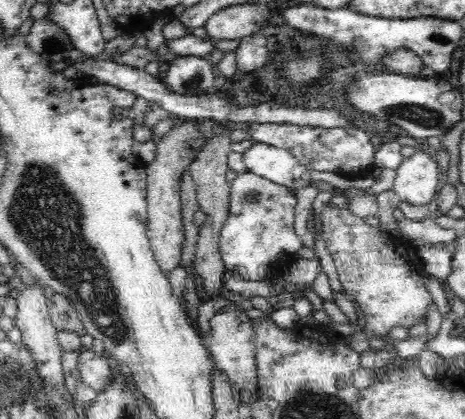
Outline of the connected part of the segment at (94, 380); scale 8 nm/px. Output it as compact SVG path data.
M82 346L77 361L78 375L76 376L86 385L100 392L111 380L111 369L105 353L86 350Z

